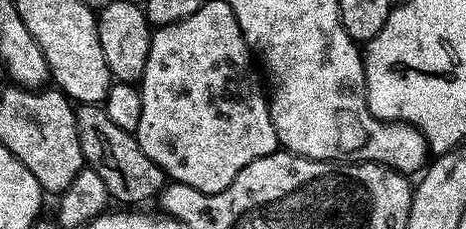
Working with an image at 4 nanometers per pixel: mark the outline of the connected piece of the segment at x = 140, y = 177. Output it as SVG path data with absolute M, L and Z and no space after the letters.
M83 103L74 112L80 149L85 166L94 171L104 181L107 196L111 200L119 199L119 204L146 203L157 196L168 182L166 172L162 171L140 149L137 138L131 132L118 127L110 119L101 106L93 103Z

